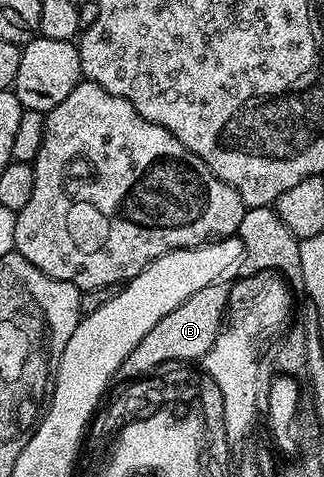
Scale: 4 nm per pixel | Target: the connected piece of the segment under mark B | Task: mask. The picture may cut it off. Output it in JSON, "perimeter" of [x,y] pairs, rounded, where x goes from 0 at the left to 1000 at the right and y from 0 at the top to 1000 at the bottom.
{"perimeter":[[[679,600],[630,602],[614,606],[614,614],[590,614],[590,623],[577,623],[577,631],[552,639],[552,648],[515,656],[515,665],[503,665],[503,673],[491,673],[491,681],[478,681],[478,690],[466,690],[466,698],[454,698],[454,706],[441,706],[441,715],[429,715],[417,732],[404,732],[380,765],[367,765],[364,786],[438,788],[441,778],[475,761],[494,761],[497,753],[620,744],[620,736],[633,736],[645,719],[664,719],[664,706],[682,694],[694,644],[707,635],[707,602]]]}

